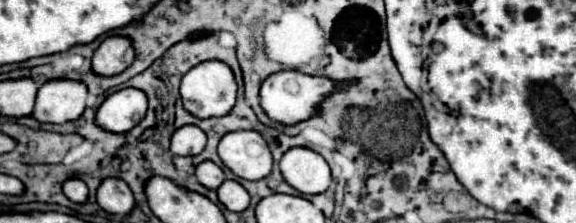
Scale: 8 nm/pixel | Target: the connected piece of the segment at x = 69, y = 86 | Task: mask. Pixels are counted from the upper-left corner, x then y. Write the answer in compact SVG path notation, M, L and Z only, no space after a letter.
M51 79L39 87L33 117L41 123L65 123L81 117L87 103L85 83Z

